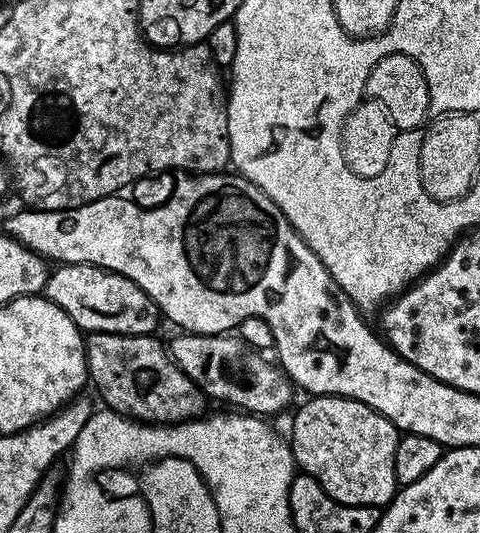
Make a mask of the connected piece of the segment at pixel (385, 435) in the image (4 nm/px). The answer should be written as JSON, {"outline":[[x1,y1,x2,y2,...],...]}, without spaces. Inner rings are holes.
{"outline":[[319,394,305,399,307,402,295,409,294,423,290,426,288,441,294,451,294,460,301,473,312,476,340,504,349,506,377,506,385,508,394,499,399,489,396,480,396,444,400,432,388,419,380,416,368,404,360,404,351,398,341,398,335,394]]}

